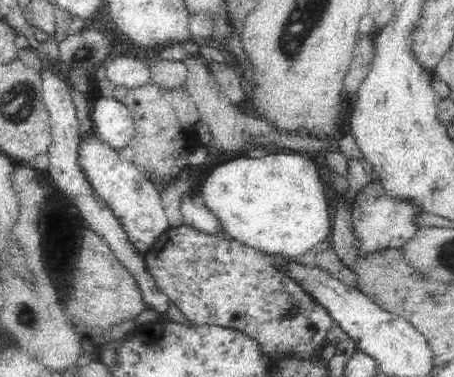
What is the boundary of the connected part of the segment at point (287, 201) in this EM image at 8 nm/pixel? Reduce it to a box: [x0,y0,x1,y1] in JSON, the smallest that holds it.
[201,153,333,258]

